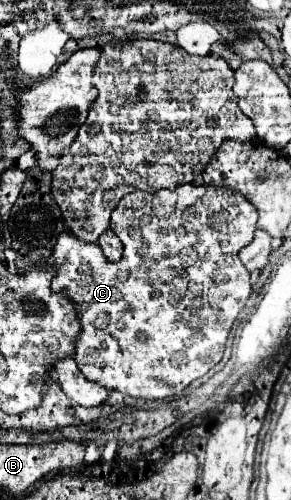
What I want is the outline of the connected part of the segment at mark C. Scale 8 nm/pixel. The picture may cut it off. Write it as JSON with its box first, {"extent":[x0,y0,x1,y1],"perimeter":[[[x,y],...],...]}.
{"extent":[52,183,258,399],"perimeter":[[[186,183],[172,191],[134,191],[122,197],[110,221],[110,229],[124,245],[118,263],[110,263],[98,245],[62,233],[52,253],[56,269],[52,293],[66,291],[80,317],[82,329],[74,345],[74,359],[84,377],[124,395],[164,399],[180,393],[220,363],[234,319],[252,293],[250,273],[238,253],[254,239],[256,221],[258,211],[242,193]]]}

